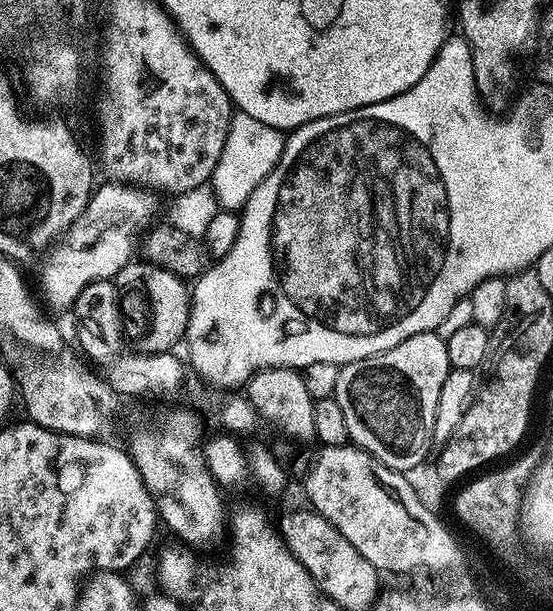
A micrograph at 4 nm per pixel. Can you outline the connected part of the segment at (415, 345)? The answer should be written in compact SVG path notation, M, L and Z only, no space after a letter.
M435 332L416 334L395 344L395 348L384 350L382 354L360 358L340 367L332 397L339 400L339 408L343 408L350 443L358 446L360 450L366 450L392 470L410 472L409 470L415 469L428 456L433 446L439 388L443 388L443 380L447 380L450 369L445 340Z

